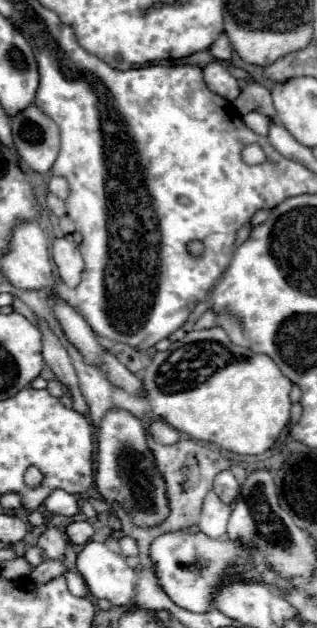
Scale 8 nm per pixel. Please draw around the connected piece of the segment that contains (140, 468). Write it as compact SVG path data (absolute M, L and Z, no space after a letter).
M111 410L105 414L99 426L97 446L97 488L107 502L121 502L135 524L151 526L161 524L167 518L167 494L165 480L157 474L151 452L145 444L145 428L139 418L125 410Z

